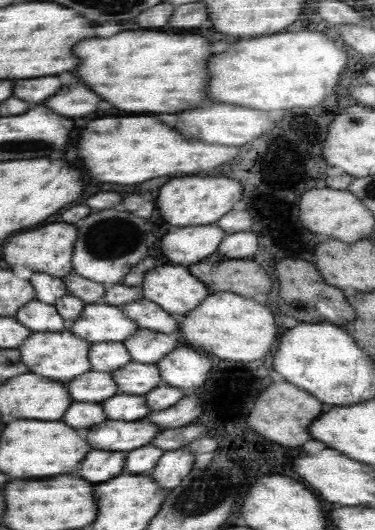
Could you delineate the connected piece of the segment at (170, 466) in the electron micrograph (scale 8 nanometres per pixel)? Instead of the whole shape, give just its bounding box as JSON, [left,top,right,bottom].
[151,447,195,490]

